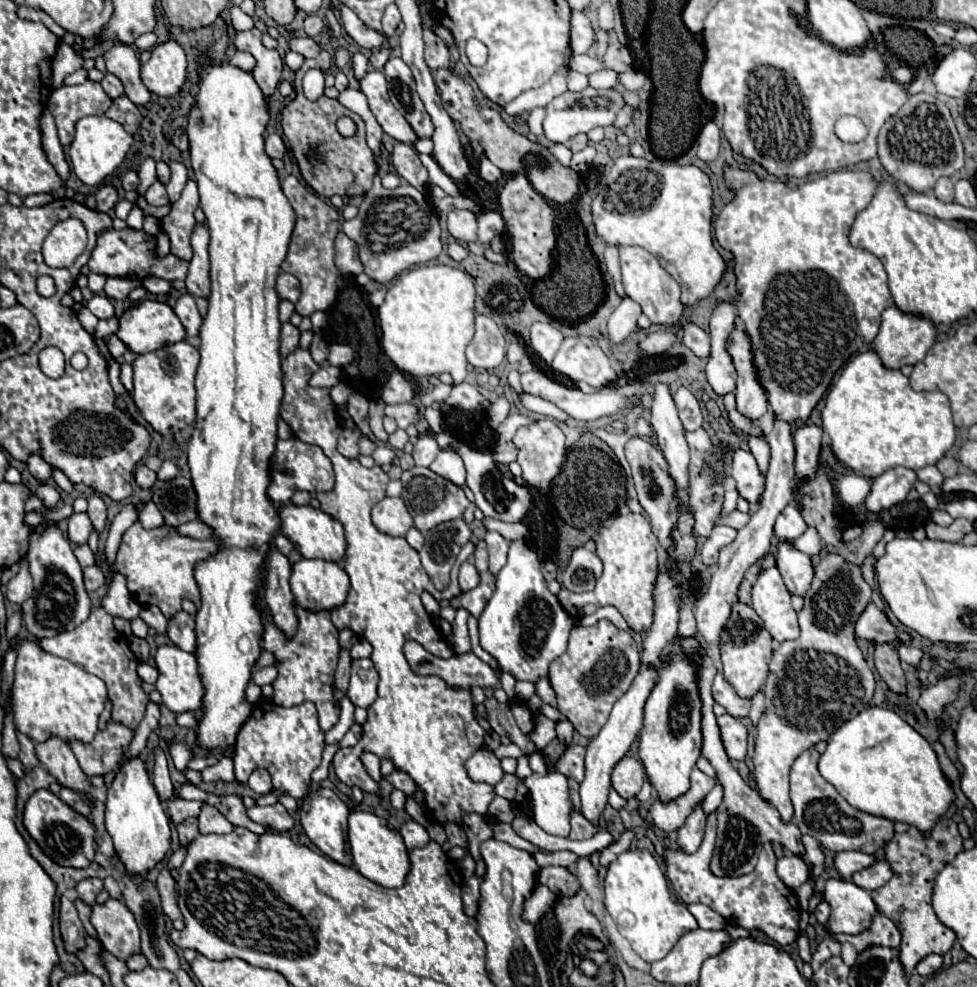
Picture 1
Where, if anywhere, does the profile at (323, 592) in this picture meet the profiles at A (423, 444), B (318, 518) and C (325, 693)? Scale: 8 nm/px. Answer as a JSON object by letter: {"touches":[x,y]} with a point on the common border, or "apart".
{"A":"apart","B":{"touches":[320,558]},"C":{"touches":[312,611]}}

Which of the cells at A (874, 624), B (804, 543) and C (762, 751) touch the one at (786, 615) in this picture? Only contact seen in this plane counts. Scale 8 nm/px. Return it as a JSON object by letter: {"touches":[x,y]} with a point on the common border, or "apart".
{"A":"apart","B":"apart","C":{"touches":[799,631]}}

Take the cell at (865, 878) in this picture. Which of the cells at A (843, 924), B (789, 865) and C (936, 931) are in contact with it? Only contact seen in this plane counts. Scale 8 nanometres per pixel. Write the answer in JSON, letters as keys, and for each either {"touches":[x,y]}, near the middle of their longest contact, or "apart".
{"A":{"touches":[860,886]},"B":"apart","C":{"touches":[890,871]}}

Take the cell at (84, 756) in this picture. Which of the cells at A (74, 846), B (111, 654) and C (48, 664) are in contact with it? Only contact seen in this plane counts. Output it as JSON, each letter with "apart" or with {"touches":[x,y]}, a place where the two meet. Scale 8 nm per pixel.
{"A":"apart","B":{"touches":[121,724]},"C":{"touches":[84,742]}}

